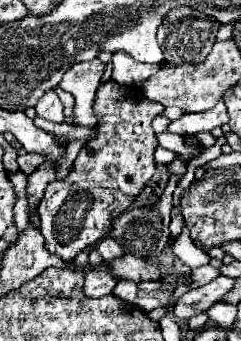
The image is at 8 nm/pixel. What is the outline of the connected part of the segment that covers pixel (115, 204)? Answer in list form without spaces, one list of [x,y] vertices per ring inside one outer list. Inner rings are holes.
[[[108,81],[98,87],[94,101],[94,115],[98,119],[100,131],[98,137],[86,143],[86,149],[78,153],[72,171],[62,181],[52,181],[46,187],[46,193],[38,205],[42,235],[46,239],[46,249],[50,253],[60,255],[64,261],[72,261],[78,251],[92,247],[96,241],[110,233],[114,217],[126,211],[132,205],[132,201],[140,195],[140,191],[150,183],[156,171],[154,151],[158,147],[158,139],[152,129],[152,119],[162,109],[164,105],[148,101],[138,87],[122,87],[116,81]]]

